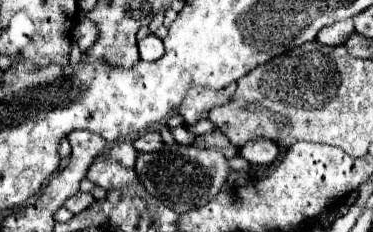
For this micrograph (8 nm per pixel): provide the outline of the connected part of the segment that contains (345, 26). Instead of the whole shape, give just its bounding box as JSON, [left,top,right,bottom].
[318,19,354,45]

